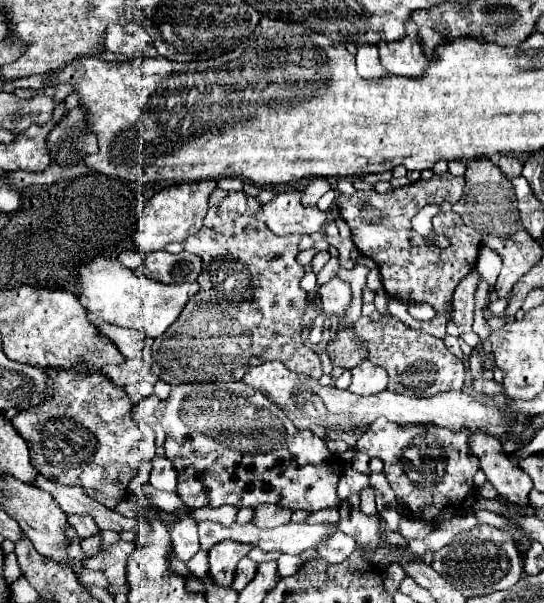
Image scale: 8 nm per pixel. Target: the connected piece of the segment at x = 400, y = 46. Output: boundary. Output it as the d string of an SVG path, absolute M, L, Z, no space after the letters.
M411 19L406 22L405 30L406 35L403 40L377 44L377 48L379 48L381 64L389 74L417 78L425 74L429 60L421 50L419 30Z

